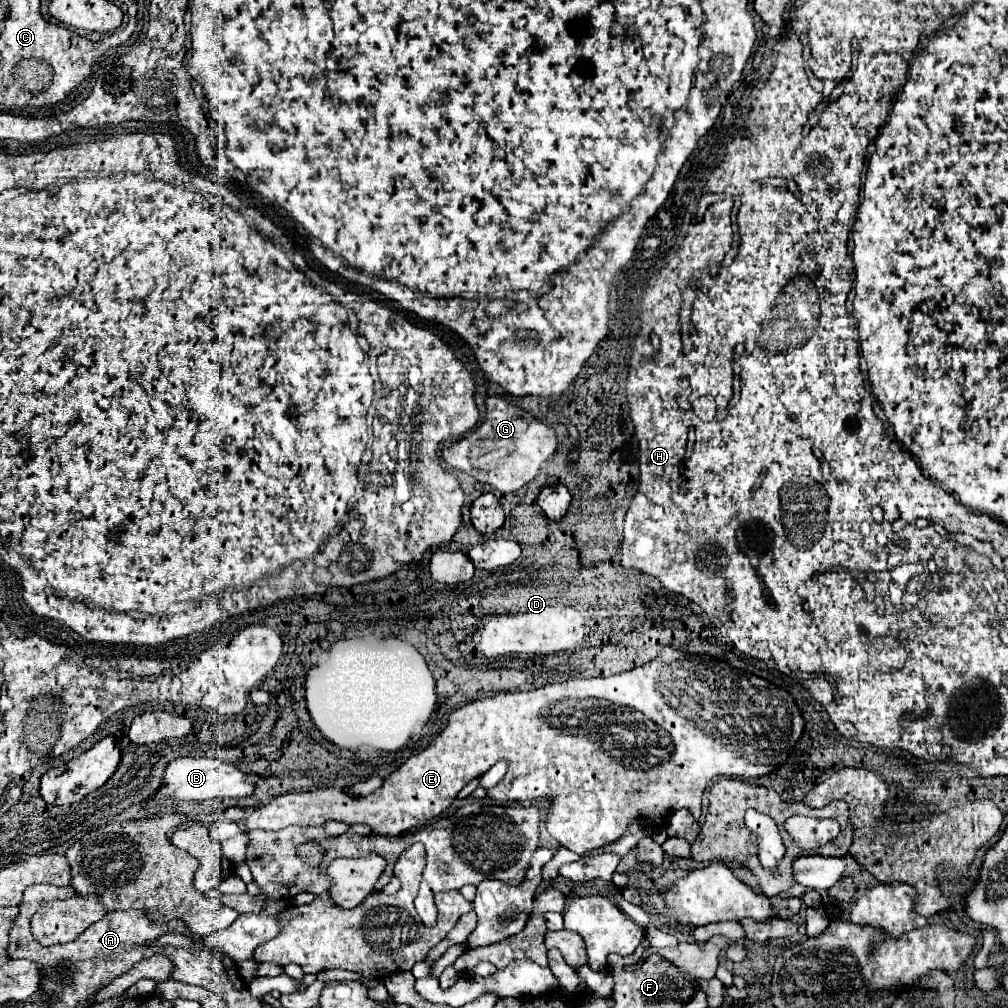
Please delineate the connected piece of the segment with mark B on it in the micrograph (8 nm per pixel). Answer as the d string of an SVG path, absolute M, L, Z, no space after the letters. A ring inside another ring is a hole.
M177 758L167 764L163 774L163 784L175 788L173 798L193 800L193 802L203 802L213 798L241 798L253 792L253 782L247 780L247 776L239 768L215 758Z

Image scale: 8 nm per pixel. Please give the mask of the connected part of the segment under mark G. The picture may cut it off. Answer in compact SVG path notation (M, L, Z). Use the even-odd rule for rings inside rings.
M493 396L485 402L485 406L485 420L469 436L455 442L451 448L445 448L443 458L449 466L459 468L475 476L479 482L491 484L493 488L509 494L523 488L537 476L541 464L555 454L559 438L553 428L547 428L545 420L535 418L533 414L505 402L503 398Z

